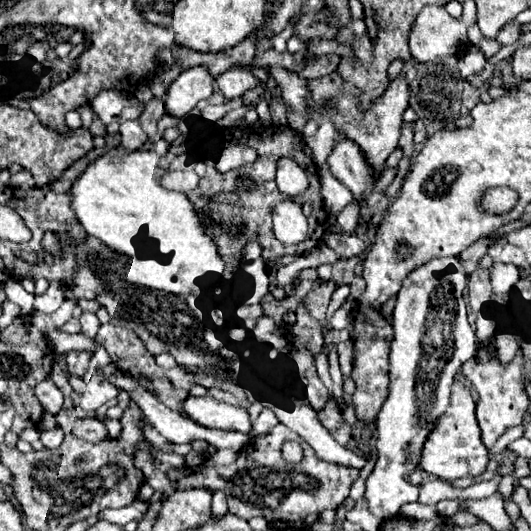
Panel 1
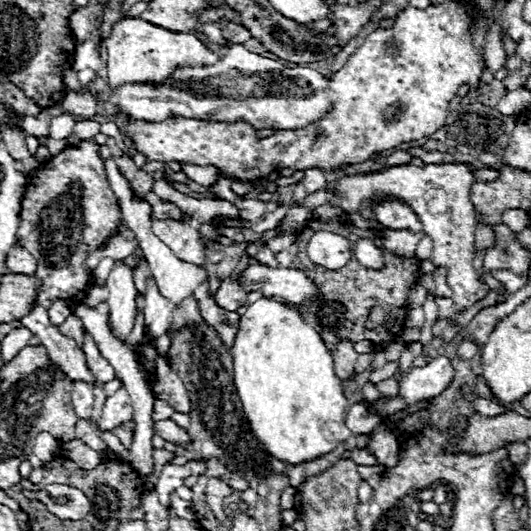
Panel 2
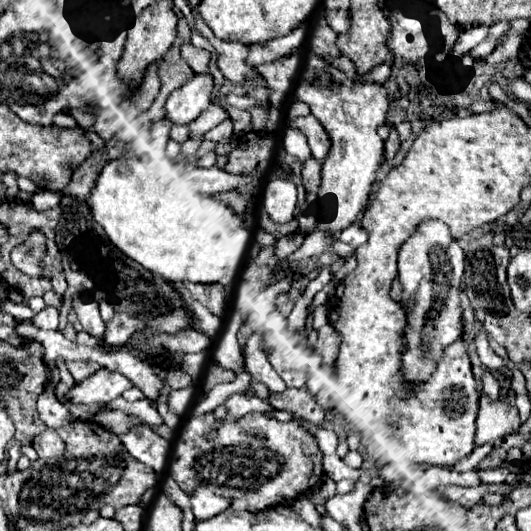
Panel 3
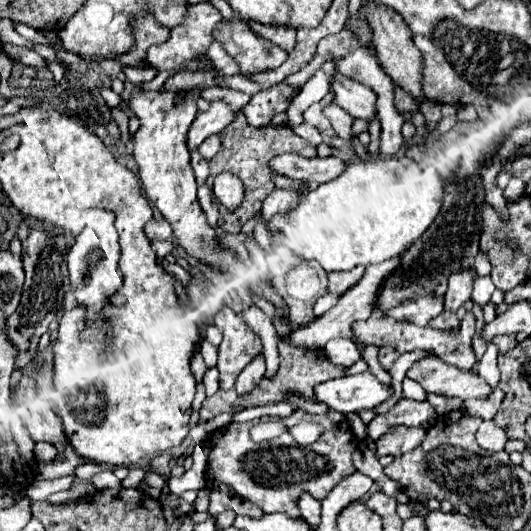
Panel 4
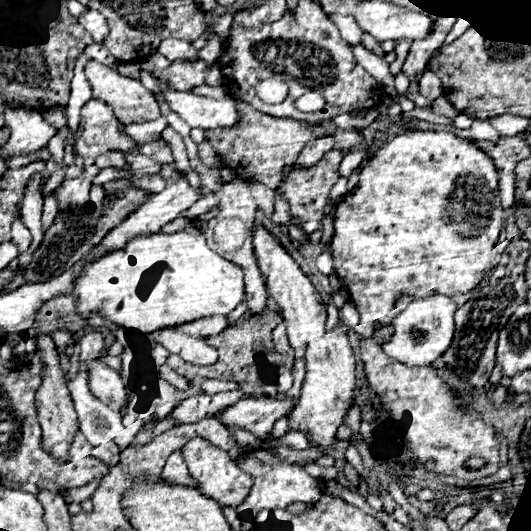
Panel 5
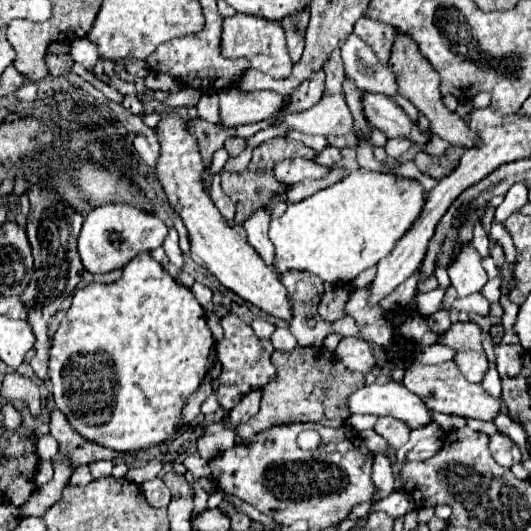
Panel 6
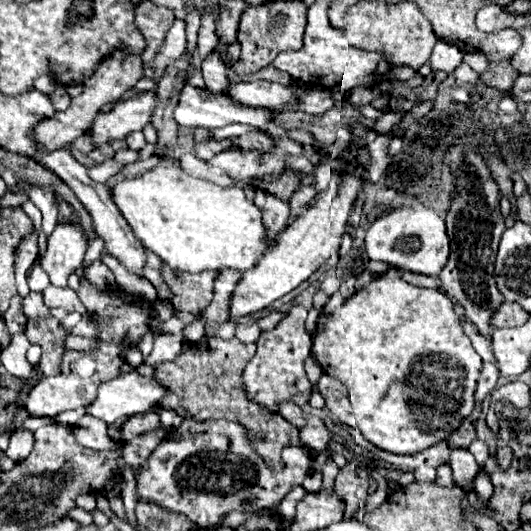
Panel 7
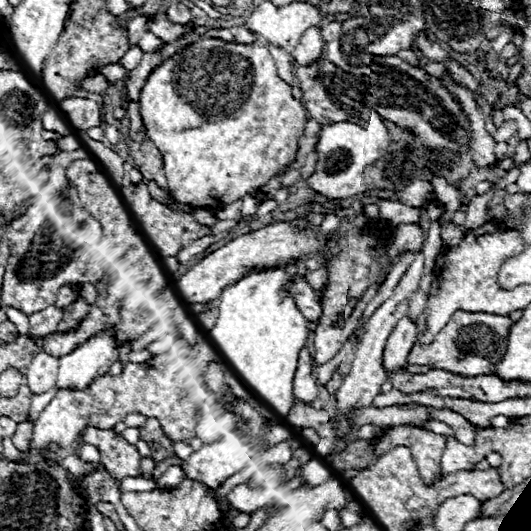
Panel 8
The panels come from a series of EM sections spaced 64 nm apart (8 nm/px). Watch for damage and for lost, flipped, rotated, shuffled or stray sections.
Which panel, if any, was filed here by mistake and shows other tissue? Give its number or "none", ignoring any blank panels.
none

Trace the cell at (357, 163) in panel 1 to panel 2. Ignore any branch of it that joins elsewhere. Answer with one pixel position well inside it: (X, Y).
(394, 214)

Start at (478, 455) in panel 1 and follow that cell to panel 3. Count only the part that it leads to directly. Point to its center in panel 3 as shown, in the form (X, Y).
(467, 171)

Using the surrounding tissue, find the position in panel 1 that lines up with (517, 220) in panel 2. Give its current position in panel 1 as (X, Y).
(356, 40)

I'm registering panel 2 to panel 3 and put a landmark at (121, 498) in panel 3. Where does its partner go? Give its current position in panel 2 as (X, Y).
(8, 372)

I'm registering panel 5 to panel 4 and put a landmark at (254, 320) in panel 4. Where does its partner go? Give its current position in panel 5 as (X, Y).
(289, 213)

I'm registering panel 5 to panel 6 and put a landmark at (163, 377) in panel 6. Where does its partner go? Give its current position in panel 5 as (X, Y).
(389, 196)

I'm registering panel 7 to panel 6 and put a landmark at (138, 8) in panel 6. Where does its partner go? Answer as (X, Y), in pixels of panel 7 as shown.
(393, 16)

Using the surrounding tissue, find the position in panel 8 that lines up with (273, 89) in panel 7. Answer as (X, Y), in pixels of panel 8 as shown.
(412, 313)

